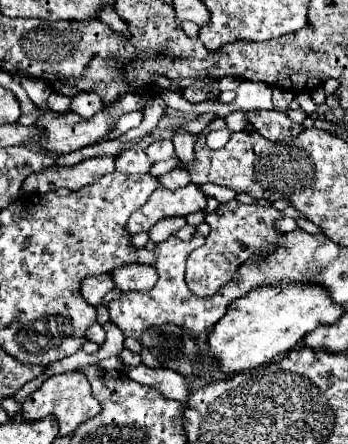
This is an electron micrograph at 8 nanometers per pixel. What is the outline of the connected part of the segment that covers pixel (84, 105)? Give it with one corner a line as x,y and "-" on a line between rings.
81,92
81,94
77,94
77,96
73,98
73,104
71,104
71,110
83,114
85,118
91,118
91,116
97,114
101,108
103,108
103,100
101,100
101,96
95,94
95,92

